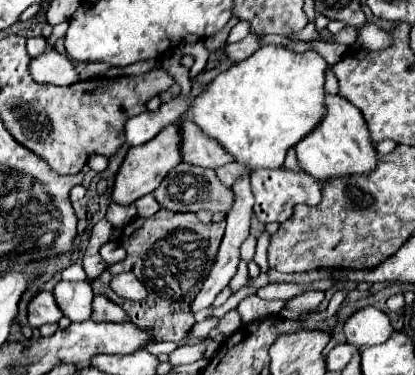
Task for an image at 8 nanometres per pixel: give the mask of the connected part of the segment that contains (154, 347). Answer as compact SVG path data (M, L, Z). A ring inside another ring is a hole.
M152 342L145 347L145 351L148 350L151 354L159 356L160 354L169 355L178 347L177 343L174 342Z

